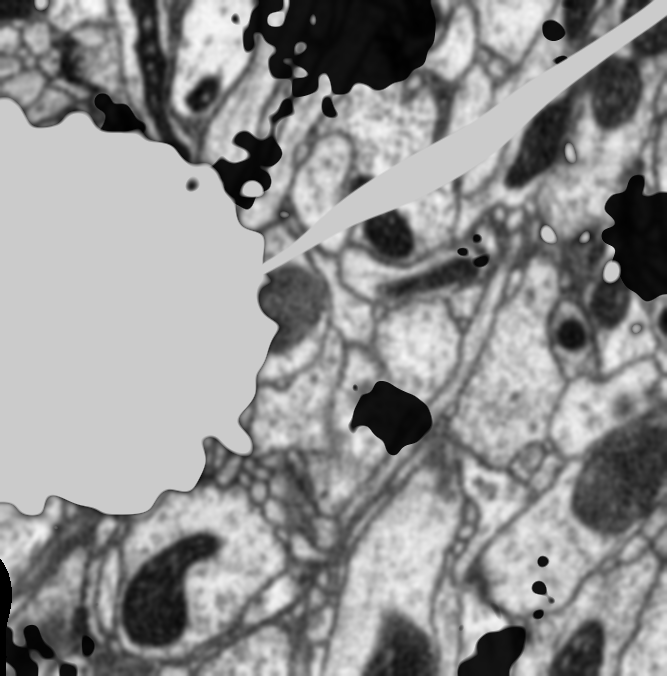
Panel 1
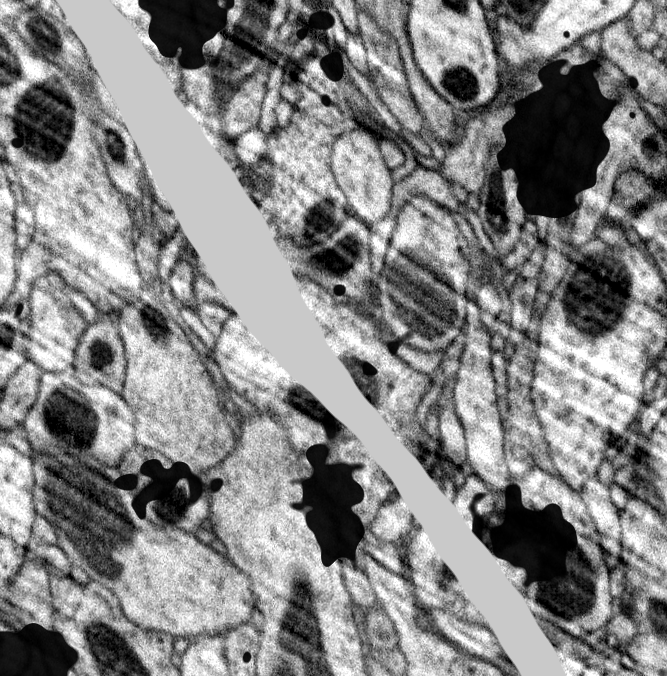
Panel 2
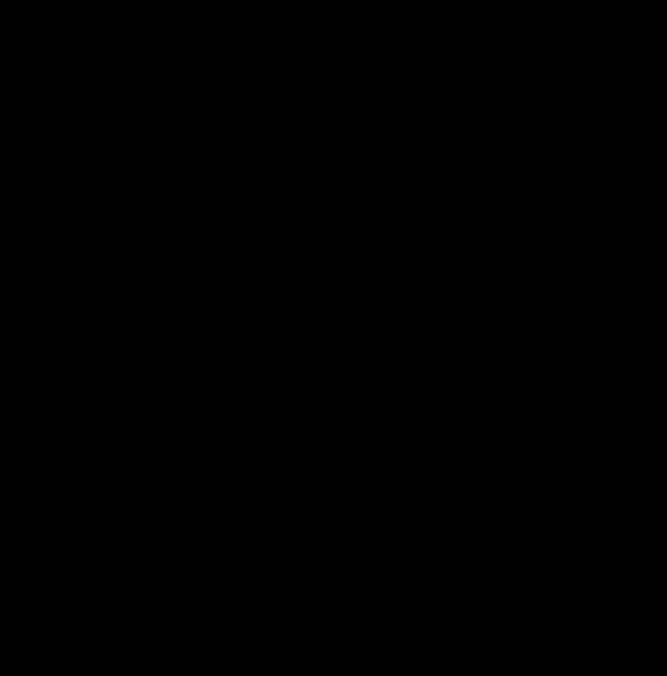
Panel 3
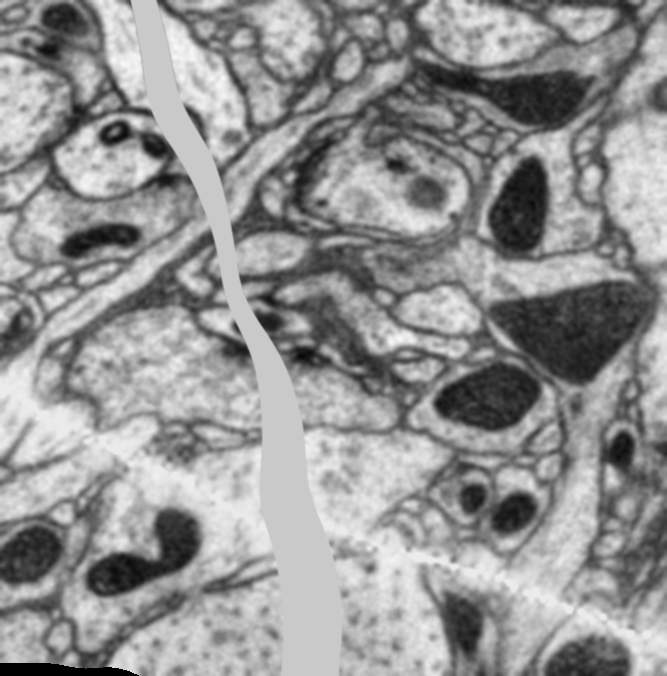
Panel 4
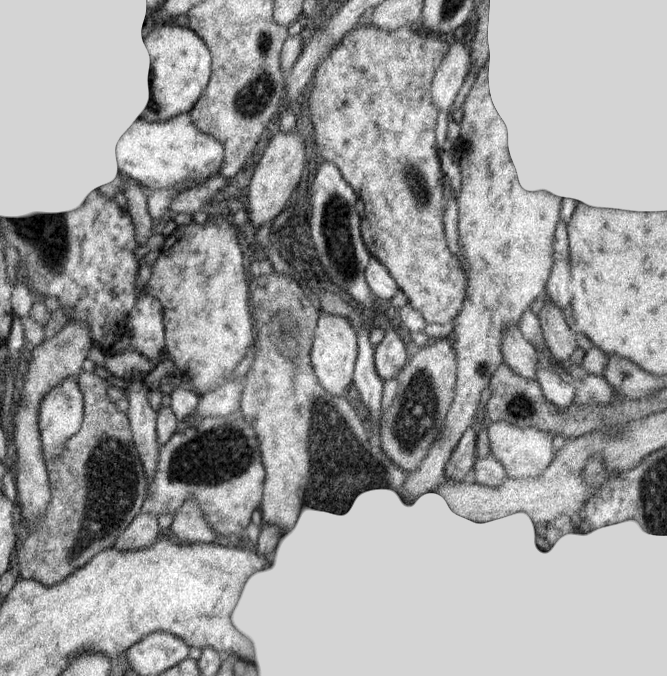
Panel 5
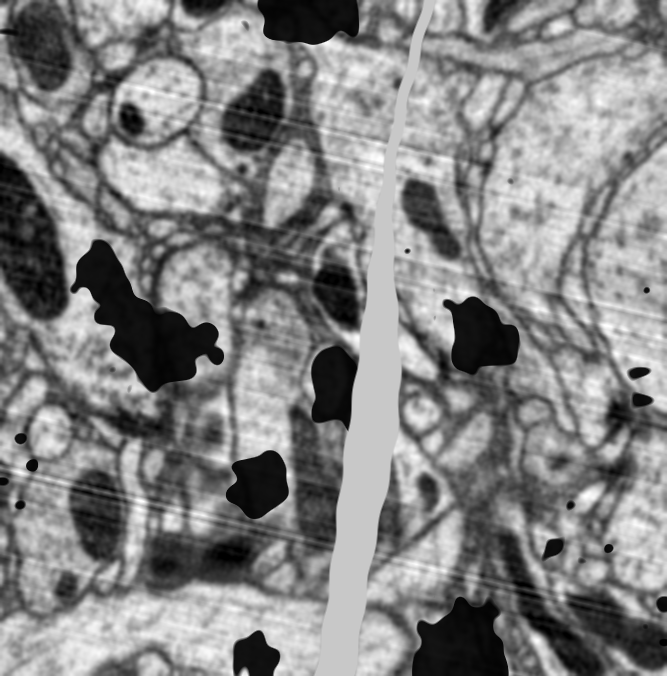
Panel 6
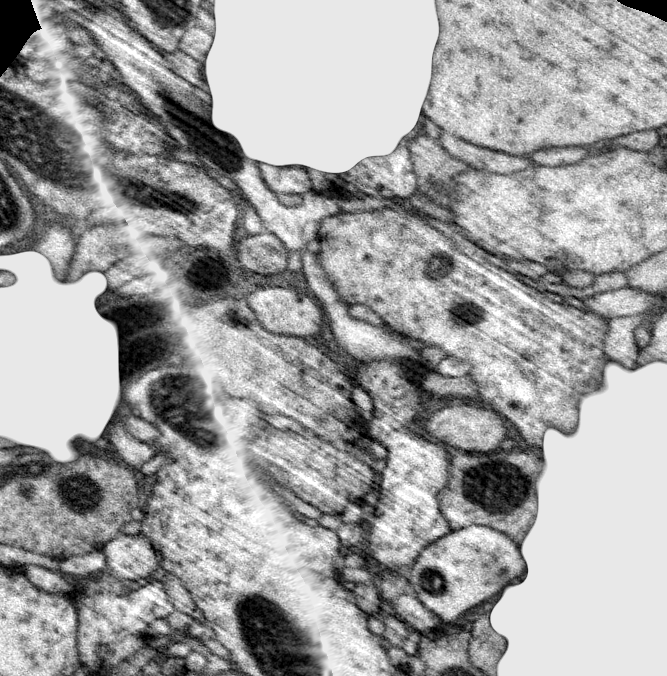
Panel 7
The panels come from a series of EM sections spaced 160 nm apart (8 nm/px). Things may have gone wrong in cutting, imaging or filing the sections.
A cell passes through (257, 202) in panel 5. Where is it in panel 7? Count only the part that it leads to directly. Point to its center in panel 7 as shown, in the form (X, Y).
(468, 429)

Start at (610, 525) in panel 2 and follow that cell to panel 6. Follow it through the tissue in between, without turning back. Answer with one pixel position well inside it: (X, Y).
(8, 446)

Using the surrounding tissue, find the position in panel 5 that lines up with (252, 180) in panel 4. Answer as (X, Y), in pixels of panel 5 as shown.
(195, 183)

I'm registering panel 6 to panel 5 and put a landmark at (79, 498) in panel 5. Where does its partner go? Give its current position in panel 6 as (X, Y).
(66, 521)

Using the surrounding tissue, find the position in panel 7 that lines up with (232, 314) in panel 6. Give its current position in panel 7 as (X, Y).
(302, 426)

